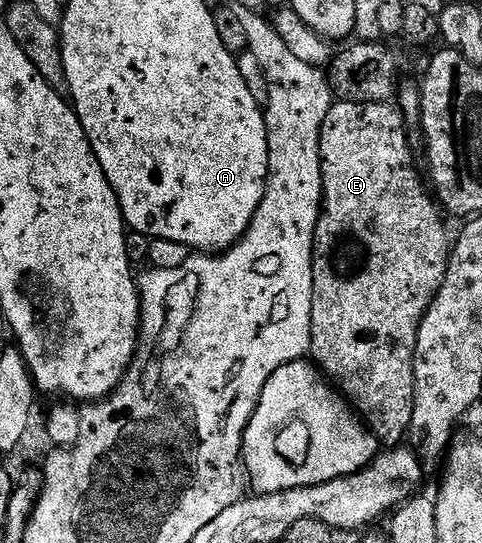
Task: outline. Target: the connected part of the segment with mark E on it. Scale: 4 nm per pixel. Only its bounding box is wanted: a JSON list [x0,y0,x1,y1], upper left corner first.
[310,100,450,446]

